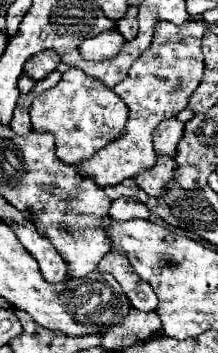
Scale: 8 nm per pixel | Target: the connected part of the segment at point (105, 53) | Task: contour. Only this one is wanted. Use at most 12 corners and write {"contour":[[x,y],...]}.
{"contour":[[117,30],[83,40],[87,60],[117,56],[125,38]]}

